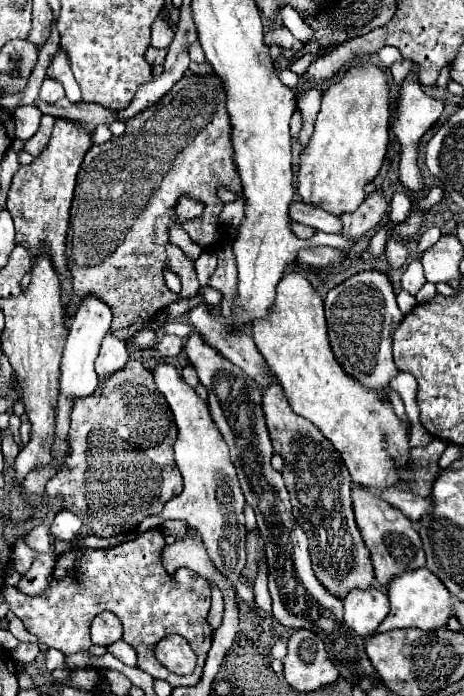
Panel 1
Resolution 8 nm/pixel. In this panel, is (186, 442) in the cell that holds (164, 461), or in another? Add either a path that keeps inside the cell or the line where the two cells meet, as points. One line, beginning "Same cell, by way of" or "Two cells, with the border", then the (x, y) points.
Two cells, with the border (167, 501), (180, 495), (184, 487), (182, 475), (177, 467), (174, 456), (178, 429), (169, 407)

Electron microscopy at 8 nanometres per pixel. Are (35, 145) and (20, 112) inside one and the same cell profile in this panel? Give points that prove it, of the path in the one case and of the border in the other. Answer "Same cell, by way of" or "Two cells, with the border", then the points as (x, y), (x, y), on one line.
Two cells, with the border (25, 142), (27, 141), (27, 139), (33, 137), (33, 135), (35, 135), (35, 133), (39, 130), (42, 114)

